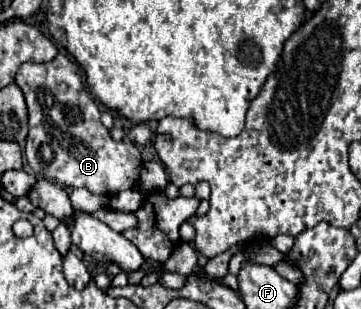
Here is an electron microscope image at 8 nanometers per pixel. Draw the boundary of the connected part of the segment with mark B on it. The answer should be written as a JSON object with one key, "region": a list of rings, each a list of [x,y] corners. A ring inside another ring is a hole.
{"region":[[[58,54],[52,62],[44,64],[34,64],[34,62],[24,62],[16,74],[16,84],[24,92],[26,104],[28,104],[28,114],[30,114],[30,132],[26,138],[26,158],[30,168],[44,176],[46,180],[58,182],[66,188],[88,188],[90,192],[98,196],[116,196],[122,190],[130,190],[138,184],[140,180],[140,152],[132,142],[116,142],[110,132],[104,128],[100,122],[100,110],[96,102],[88,96],[82,84],[82,74],[78,64],[72,64],[64,54]],[[66,82],[68,90],[60,92],[58,84]]]}

